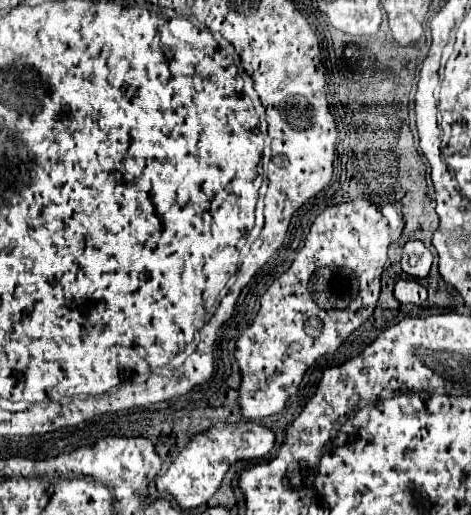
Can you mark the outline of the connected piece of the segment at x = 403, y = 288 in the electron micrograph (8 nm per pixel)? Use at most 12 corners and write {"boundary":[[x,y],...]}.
{"boundary":[[413,278],[395,284],[403,304],[425,304],[427,288]]}

